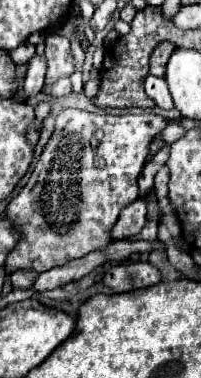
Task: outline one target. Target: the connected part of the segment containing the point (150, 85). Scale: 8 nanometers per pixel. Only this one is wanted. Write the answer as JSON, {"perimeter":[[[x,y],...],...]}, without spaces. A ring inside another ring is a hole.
{"perimeter":[[[149,75],[145,79],[145,93],[155,101],[157,107],[161,109],[173,109],[173,101],[171,101],[171,93],[167,89],[167,83],[163,77],[153,77]]]}

